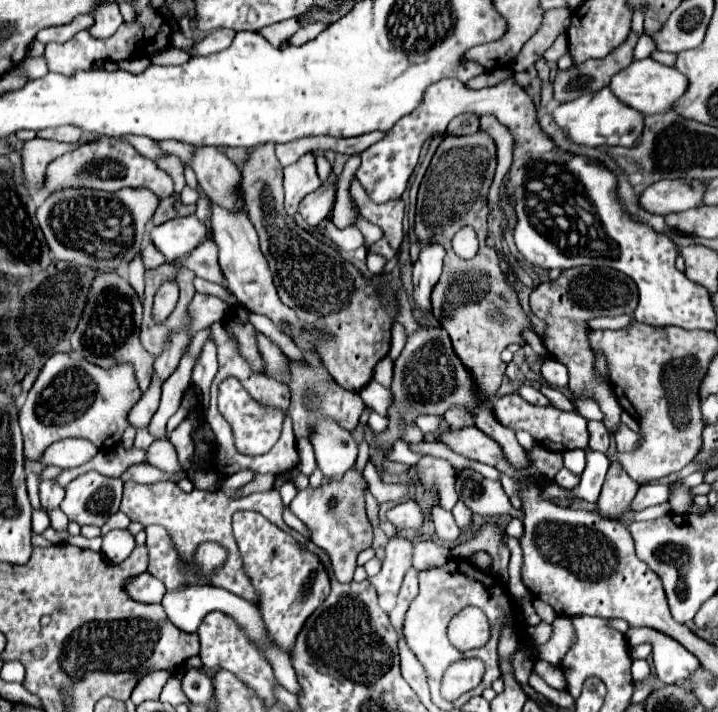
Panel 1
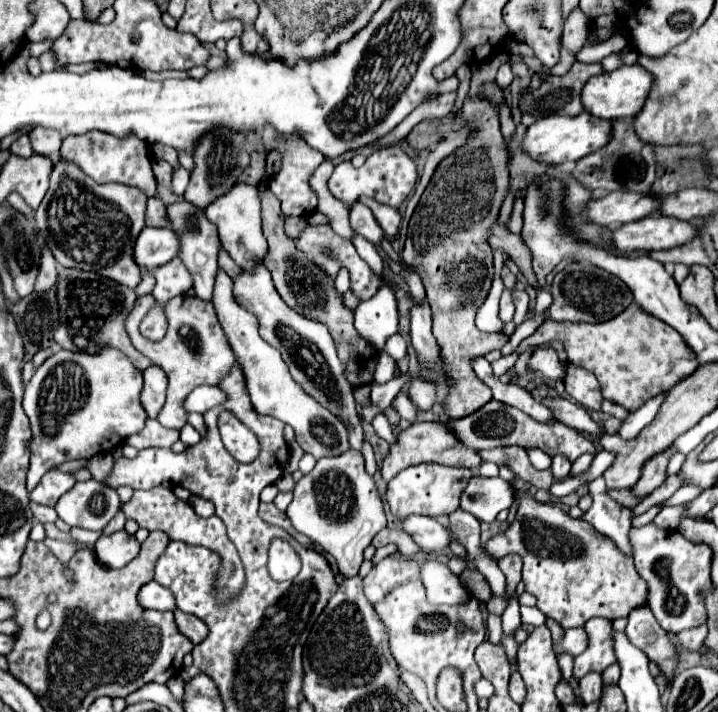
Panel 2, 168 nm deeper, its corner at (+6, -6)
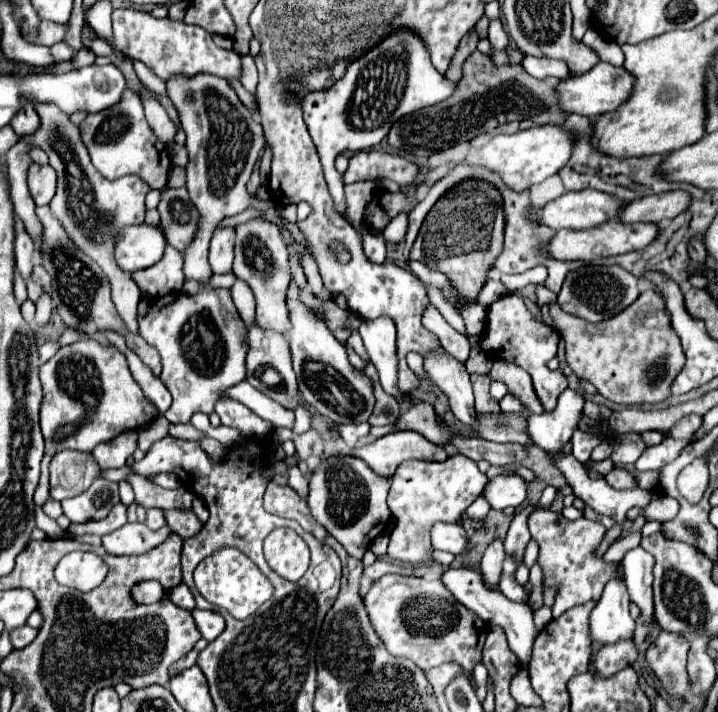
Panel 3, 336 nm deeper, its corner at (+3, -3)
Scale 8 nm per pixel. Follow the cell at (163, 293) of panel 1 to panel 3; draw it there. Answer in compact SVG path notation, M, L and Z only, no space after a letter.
M167 245L163 259L147 269L135 271L133 279L135 279L137 287L151 297L181 291L181 287L185 283L183 255L179 251L175 251L175 247Z

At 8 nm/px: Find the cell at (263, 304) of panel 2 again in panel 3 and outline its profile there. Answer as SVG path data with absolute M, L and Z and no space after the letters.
M287 299L287 307L291 311L291 331L287 333L291 353L293 353L293 369L297 373L299 391L307 405L315 407L321 415L329 417L335 423L363 423L371 417L375 407L375 389L373 379L365 373L357 371L349 359L343 343L339 343L333 333L325 327L323 321L315 319L313 311L307 309L301 301Z

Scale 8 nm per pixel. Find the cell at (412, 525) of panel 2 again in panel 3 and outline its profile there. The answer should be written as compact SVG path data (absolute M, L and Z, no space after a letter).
M437 523L431 529L431 541L433 547L439 551L449 551L453 555L461 555L469 551L469 539L465 537L465 529L455 523Z

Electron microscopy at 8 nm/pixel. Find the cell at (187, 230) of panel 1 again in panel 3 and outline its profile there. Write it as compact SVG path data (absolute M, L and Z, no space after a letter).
M145 223L123 227L115 237L115 261L127 273L147 269L163 257L165 245L167 243L159 227Z

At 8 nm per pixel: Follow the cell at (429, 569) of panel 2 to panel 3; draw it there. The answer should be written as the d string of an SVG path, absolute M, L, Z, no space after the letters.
M459 567L459 569L447 569L441 577L443 585L453 593L453 597L463 603L467 609L475 611L483 621L487 623L493 623L493 625L499 625L503 627L507 639L509 639L509 647L511 651L519 657L519 661L527 667L529 661L531 661L531 651L533 651L533 643L539 635L535 623L533 623L533 609L527 605L527 603L515 603L511 599L507 599L501 591L491 591L483 585L483 579L481 579L481 573L475 571L475 569L467 569L467 567Z

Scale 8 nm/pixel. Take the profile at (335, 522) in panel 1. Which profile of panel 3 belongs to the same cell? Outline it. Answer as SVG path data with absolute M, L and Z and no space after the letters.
M337 455L313 469L307 503L313 519L321 523L329 531L329 535L333 535L347 549L351 557L361 559L371 541L385 531L391 519L391 511L387 507L387 493L389 479L379 477L357 457Z

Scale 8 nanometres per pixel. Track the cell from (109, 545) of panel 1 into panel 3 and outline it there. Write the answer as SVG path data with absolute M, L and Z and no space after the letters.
M127 523L121 529L103 535L103 547L111 555L141 555L141 553L151 551L159 543L163 543L169 535L171 535L171 527L167 527L167 525L163 525L159 531L151 531L145 523Z

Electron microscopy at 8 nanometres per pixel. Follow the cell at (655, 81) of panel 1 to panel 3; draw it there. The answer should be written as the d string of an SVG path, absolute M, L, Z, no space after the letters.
M597 63L591 71L583 75L561 79L555 91L559 93L559 107L563 109L563 113L579 113L585 117L595 117L595 115L611 113L619 107L619 103L627 101L627 97L633 91L633 75L627 73L625 67Z

